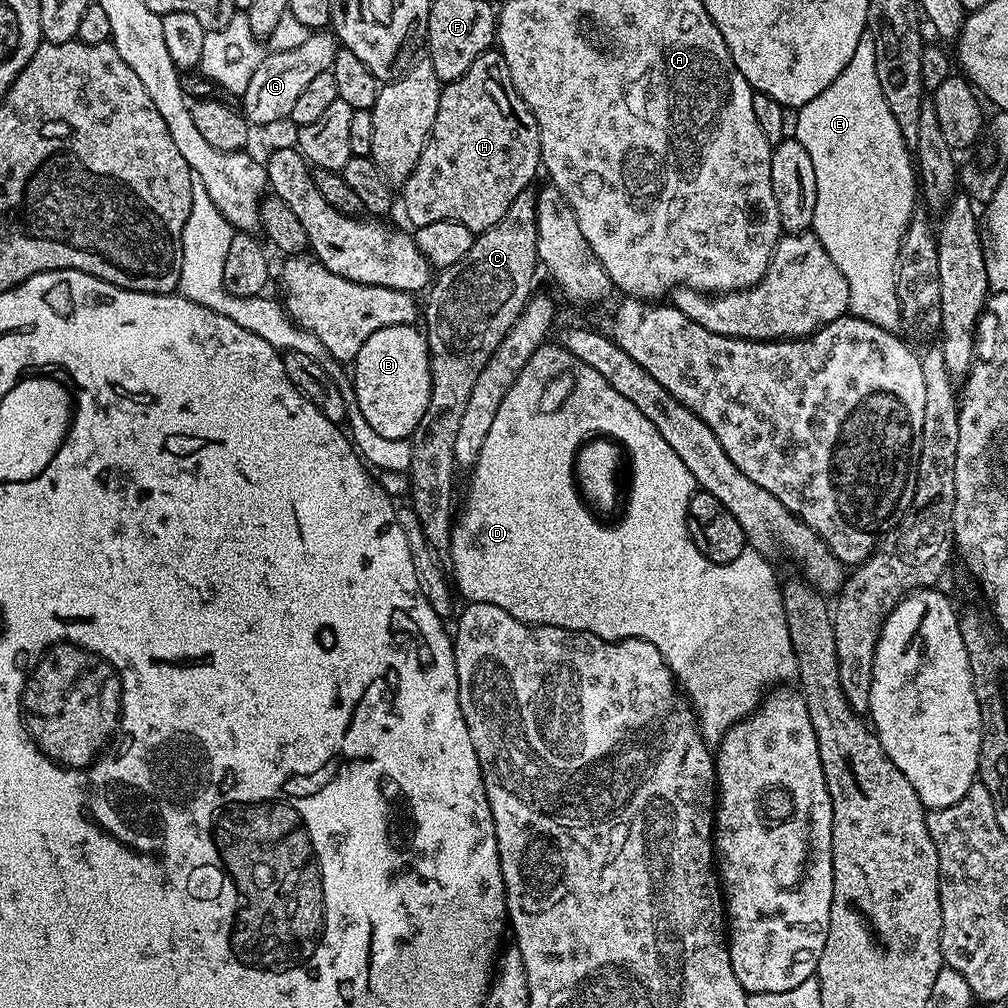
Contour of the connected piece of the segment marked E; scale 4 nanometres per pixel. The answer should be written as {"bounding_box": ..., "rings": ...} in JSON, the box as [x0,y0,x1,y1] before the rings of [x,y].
{"bounding_box":[794,30,918,333],"rings":[[[867,30],[858,42],[858,50],[854,50],[850,62],[846,62],[846,70],[842,70],[818,98],[810,98],[799,111],[798,132],[794,139],[806,146],[806,154],[810,154],[810,162],[814,162],[814,182],[818,182],[811,231],[816,233],[818,242],[822,242],[826,254],[834,258],[834,266],[842,270],[842,278],[846,278],[850,286],[849,313],[866,322],[874,322],[874,326],[882,326],[882,330],[899,333],[896,263],[902,238],[918,207],[918,177],[910,145],[904,141],[898,122],[894,122],[894,114],[890,114],[886,94],[882,94],[878,66],[874,62],[874,38]]]}

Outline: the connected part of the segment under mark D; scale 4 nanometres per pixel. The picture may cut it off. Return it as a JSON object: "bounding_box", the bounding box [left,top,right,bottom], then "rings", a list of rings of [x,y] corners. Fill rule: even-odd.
{"bounding_box":[450,358,797,746],"rings":[[[576,358],[576,384],[568,384],[568,427],[562,424],[558,418],[526,418],[518,416],[512,422],[500,422],[506,414],[510,414],[510,404],[526,396],[528,390],[522,382],[512,383],[508,396],[502,398],[502,404],[498,406],[499,414],[490,425],[490,434],[486,434],[486,442],[478,454],[478,462],[470,469],[473,480],[468,484],[468,497],[464,500],[464,513],[459,513],[458,519],[452,525],[452,568],[450,564],[450,576],[454,581],[454,588],[465,601],[477,604],[486,602],[490,606],[502,606],[506,614],[514,614],[527,624],[545,624],[546,626],[558,626],[571,632],[588,632],[591,636],[597,636],[603,640],[645,640],[654,646],[662,654],[662,658],[670,666],[672,675],[676,677],[679,687],[688,697],[697,717],[704,741],[709,746],[719,745],[720,739],[733,728],[739,720],[745,720],[751,716],[755,708],[760,707],[760,701],[773,686],[783,685],[797,679],[796,655],[794,646],[790,642],[790,630],[786,626],[786,610],[782,606],[782,584],[776,581],[776,572],[772,569],[769,557],[763,552],[746,550],[738,558],[734,558],[732,564],[715,564],[707,560],[694,546],[688,529],[688,503],[692,493],[697,491],[696,480],[686,470],[682,458],[674,454],[674,450],[658,434],[658,426],[634,406],[627,398],[622,398],[594,366],[586,366],[582,358]],[[599,428],[621,428],[624,431],[622,448],[625,453],[632,452],[632,497],[628,500],[628,509],[624,512],[624,520],[620,520],[611,528],[608,524],[599,524],[595,520],[592,508],[582,502],[581,493],[574,479],[574,454],[578,453],[582,444],[589,439],[591,434],[596,434]]]}

